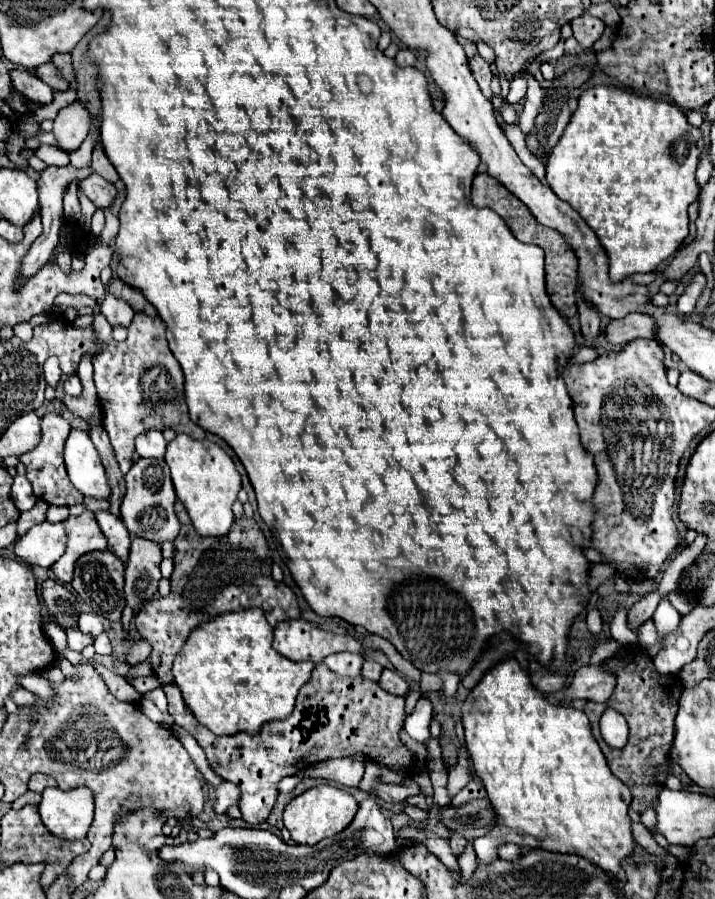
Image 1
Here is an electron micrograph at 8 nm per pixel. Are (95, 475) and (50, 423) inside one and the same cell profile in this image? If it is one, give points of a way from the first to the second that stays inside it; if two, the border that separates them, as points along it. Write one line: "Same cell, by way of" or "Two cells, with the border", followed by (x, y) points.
Two cells, with the border (72, 429), (65, 442), (64, 461), (70, 481), (79, 492), (83, 493), (84, 497)

